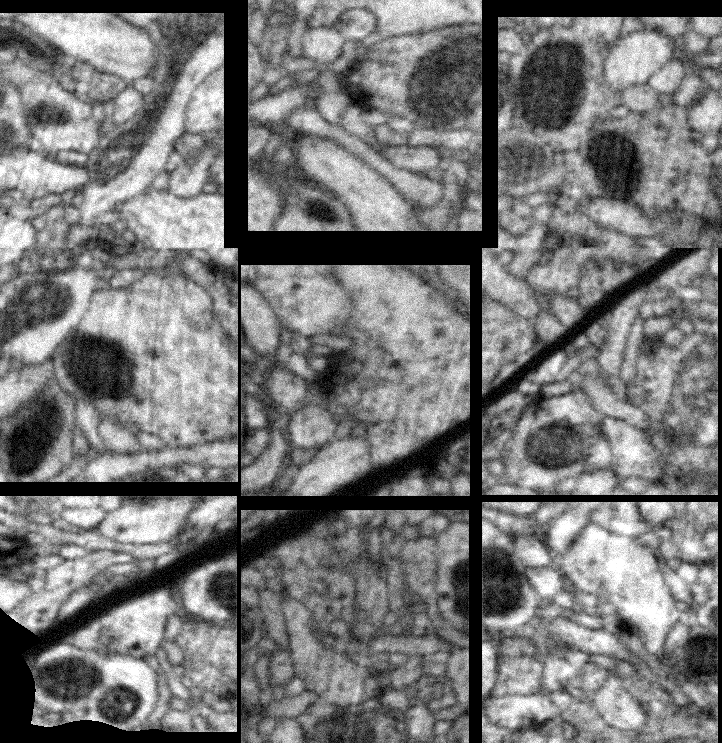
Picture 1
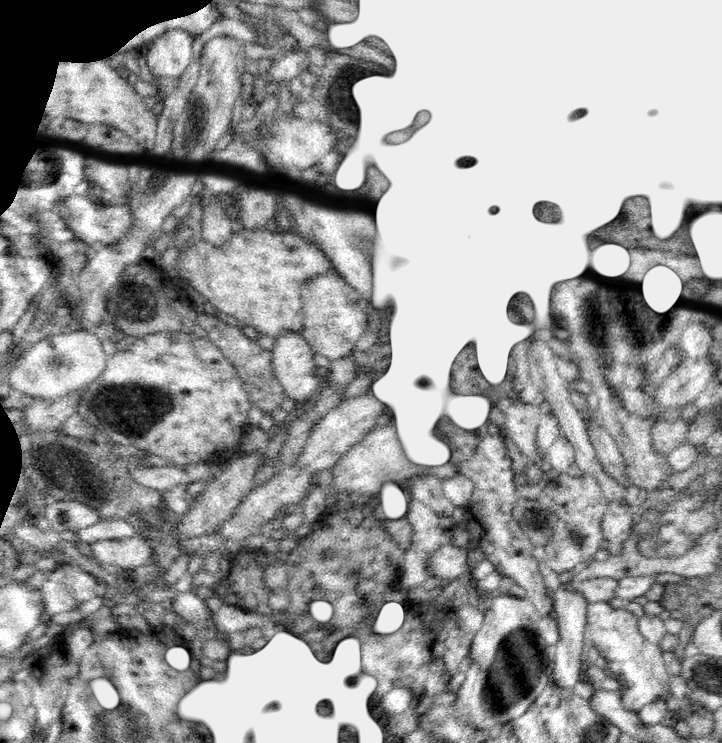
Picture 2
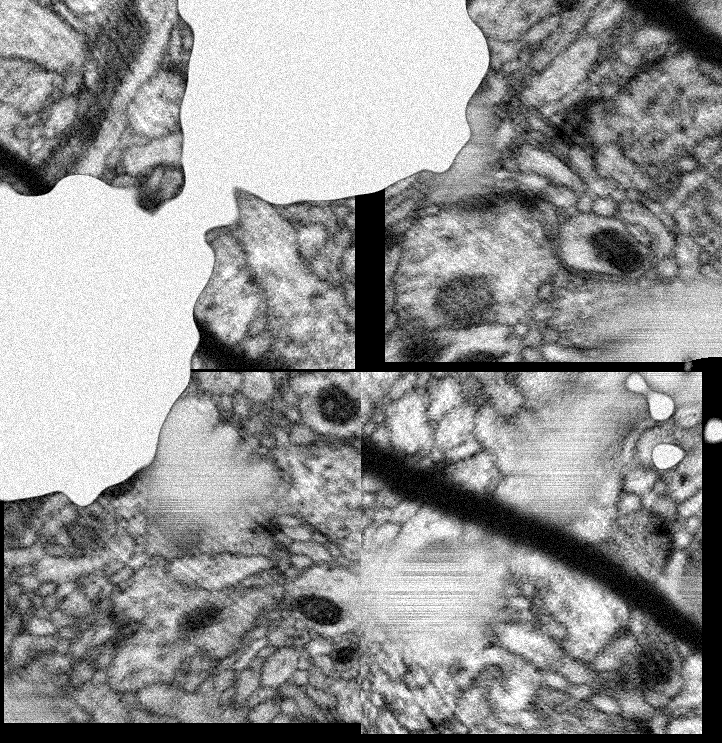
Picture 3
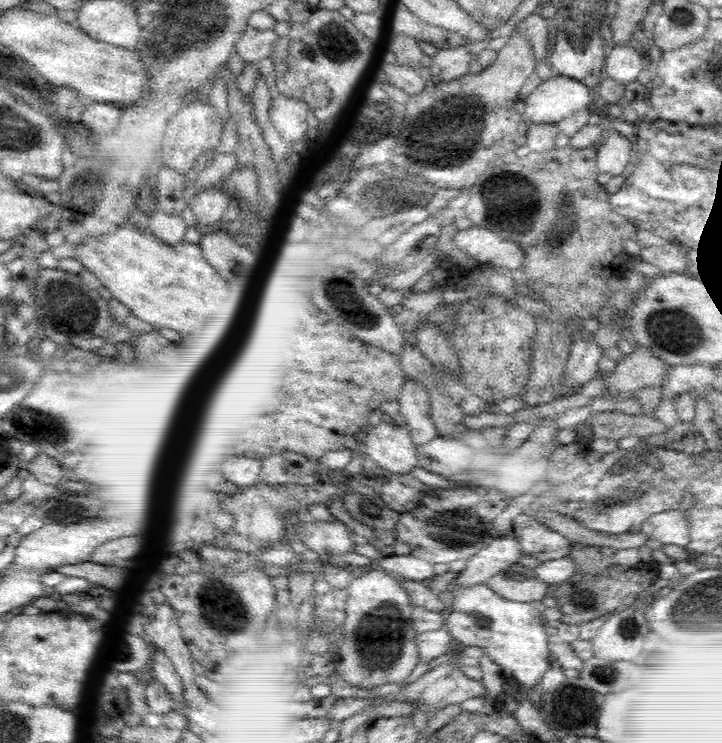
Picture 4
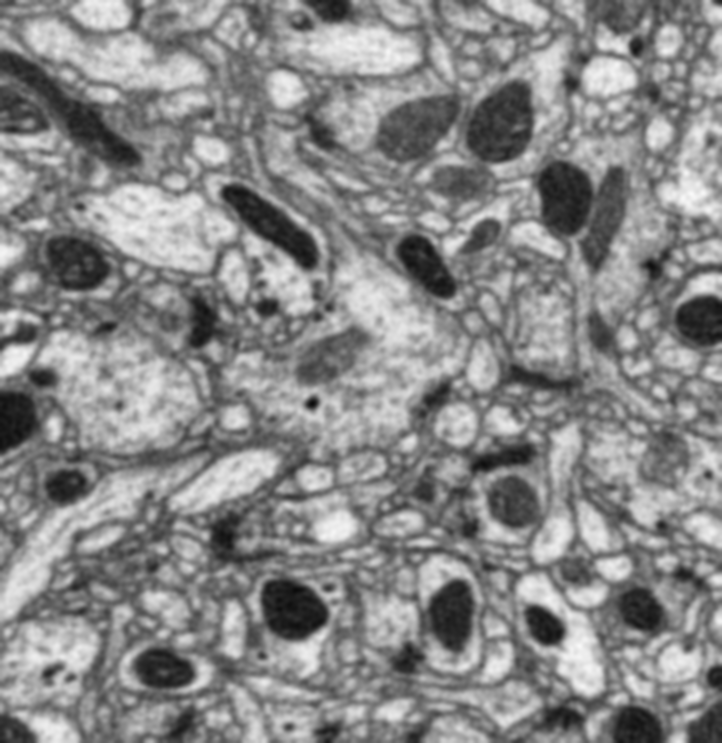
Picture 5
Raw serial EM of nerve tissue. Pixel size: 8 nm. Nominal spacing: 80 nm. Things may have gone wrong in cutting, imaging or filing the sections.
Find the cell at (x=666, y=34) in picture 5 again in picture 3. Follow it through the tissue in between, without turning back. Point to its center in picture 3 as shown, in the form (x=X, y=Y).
(x=259, y=384)

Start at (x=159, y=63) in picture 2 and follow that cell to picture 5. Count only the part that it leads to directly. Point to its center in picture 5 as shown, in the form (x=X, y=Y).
(x=95, y=15)

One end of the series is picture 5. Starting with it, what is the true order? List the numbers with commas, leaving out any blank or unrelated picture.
5, 4, 1, 3, 2

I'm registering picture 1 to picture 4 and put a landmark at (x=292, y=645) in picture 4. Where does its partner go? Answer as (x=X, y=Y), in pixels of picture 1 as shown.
(x=396, y=585)

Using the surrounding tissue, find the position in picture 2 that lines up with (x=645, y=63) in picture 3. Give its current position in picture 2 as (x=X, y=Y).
(x=325, y=525)

